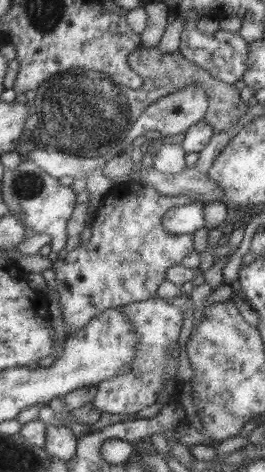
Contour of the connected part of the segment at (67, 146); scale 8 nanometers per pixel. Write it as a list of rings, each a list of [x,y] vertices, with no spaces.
[[[141,44],[135,48],[126,57],[126,64],[142,78],[142,85],[138,89],[120,85],[112,81],[108,74],[77,67],[50,75],[39,86],[21,91],[20,105],[24,105],[27,113],[24,118],[24,137],[28,137],[28,141],[24,141],[24,149],[28,149],[28,145],[40,145],[44,149],[72,157],[104,157],[110,151],[120,149],[120,145],[124,149],[124,137],[148,105],[191,83],[203,89],[207,99],[203,120],[215,132],[225,132],[232,128],[246,111],[248,106],[240,100],[239,91],[234,85],[204,72],[184,59],[178,50],[160,53],[158,46],[144,47]]]

